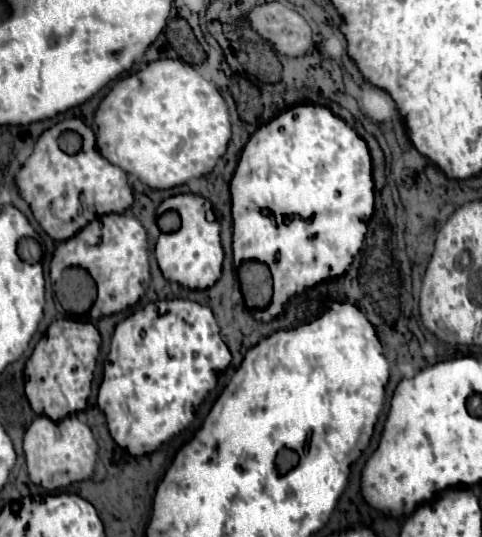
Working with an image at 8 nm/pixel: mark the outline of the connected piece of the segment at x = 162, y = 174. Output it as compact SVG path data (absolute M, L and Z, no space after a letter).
M174 59L152 61L138 73L118 81L100 101L94 119L98 125L98 151L110 163L140 177L154 189L172 189L184 185L188 179L210 173L216 161L226 153L232 133L228 105L216 85L204 79L192 65Z

